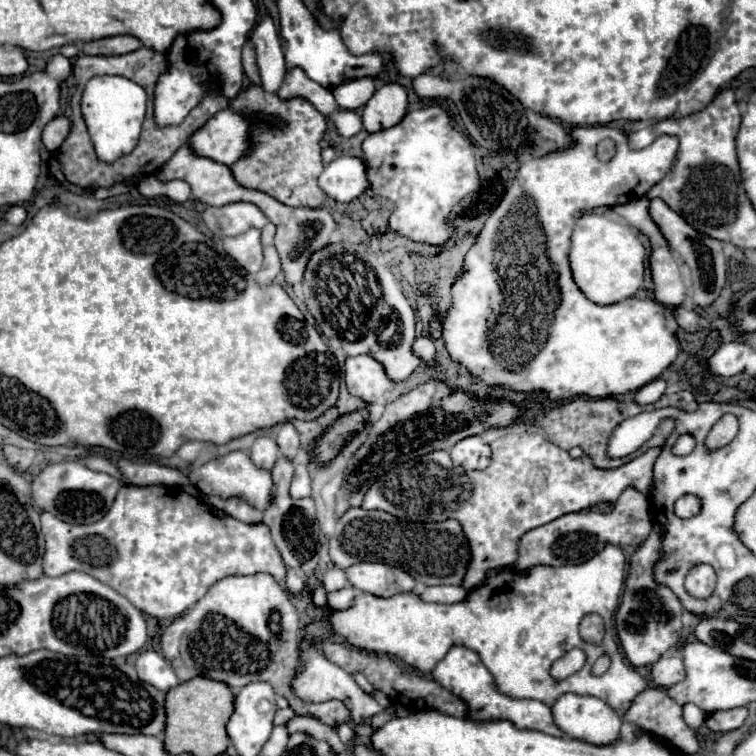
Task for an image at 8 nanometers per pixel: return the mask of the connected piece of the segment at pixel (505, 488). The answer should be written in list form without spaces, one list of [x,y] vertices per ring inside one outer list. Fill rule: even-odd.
[[[510,432],[492,442],[492,462],[486,470],[464,470],[460,466],[454,466],[450,460],[450,454],[446,450],[426,454],[418,460],[410,460],[406,464],[396,466],[394,470],[380,476],[364,494],[364,500],[360,508],[364,510],[384,510],[400,520],[446,520],[456,518],[460,520],[466,538],[470,540],[470,568],[466,572],[464,588],[478,588],[484,584],[490,572],[502,570],[502,568],[514,568],[518,560],[518,542],[520,538],[538,526],[544,526],[562,514],[568,512],[580,512],[586,510],[598,502],[616,502],[618,496],[628,488],[636,488],[644,496],[650,496],[654,490],[652,480],[652,468],[660,454],[660,448],[650,448],[642,456],[630,460],[628,464],[622,464],[614,470],[600,470],[590,464],[588,456],[582,456],[578,460],[572,460],[566,450],[560,450],[556,444],[548,442],[542,434],[526,434],[526,432]]]

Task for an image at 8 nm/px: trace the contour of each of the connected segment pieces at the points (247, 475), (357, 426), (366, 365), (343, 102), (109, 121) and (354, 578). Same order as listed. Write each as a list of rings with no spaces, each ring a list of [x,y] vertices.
[[[244,450],[228,452],[228,454],[220,456],[220,458],[214,458],[214,460],[202,464],[196,470],[192,468],[188,478],[190,478],[192,484],[196,482],[196,488],[202,494],[214,494],[214,496],[220,496],[224,500],[228,500],[228,498],[242,498],[244,502],[248,502],[252,508],[258,508],[258,510],[265,510],[269,504],[272,486],[271,474],[269,471],[262,470],[262,468],[256,468],[252,464],[248,452],[244,452]]]
[[[354,410],[348,414],[342,414],[334,420],[332,426],[328,426],[324,430],[324,434],[320,434],[312,446],[308,448],[310,458],[318,464],[318,466],[328,466],[344,448],[344,444],[356,436],[358,432],[364,430],[364,426],[370,422],[370,412],[368,410]]]
[[[372,356],[348,358],[344,366],[344,378],[348,392],[366,404],[384,402],[384,392],[396,386],[392,380],[386,380],[382,364],[378,364]]]
[[[362,78],[362,80],[348,80],[346,84],[340,84],[338,88],[332,90],[332,94],[342,108],[356,110],[356,108],[360,108],[360,102],[370,100],[374,90],[376,90],[374,80],[372,78]]]
[[[96,76],[84,88],[82,114],[96,146],[98,160],[112,164],[120,156],[134,150],[140,138],[144,114],[146,114],[147,94],[142,86],[120,76]]]
[[[358,562],[346,570],[346,576],[356,590],[380,598],[412,592],[416,588],[416,580],[410,574],[380,562]]]

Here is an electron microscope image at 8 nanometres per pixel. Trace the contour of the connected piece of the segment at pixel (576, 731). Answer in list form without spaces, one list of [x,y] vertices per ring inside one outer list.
[[[562,694],[552,704],[552,716],[556,726],[570,738],[586,740],[590,744],[610,744],[610,740],[618,740],[622,718],[600,698],[594,696],[578,696],[578,694]]]

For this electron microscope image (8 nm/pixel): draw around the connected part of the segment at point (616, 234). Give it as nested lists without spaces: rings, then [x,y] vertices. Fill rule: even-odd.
[[[588,212],[578,218],[572,234],[570,268],[576,284],[582,288],[588,300],[610,306],[632,298],[644,282],[644,260],[644,244],[624,220],[604,212]]]

